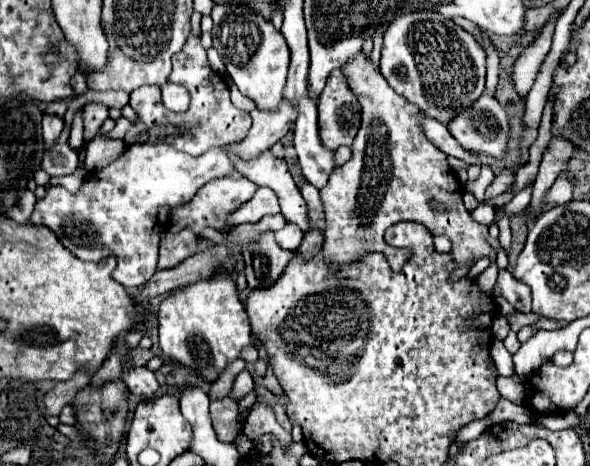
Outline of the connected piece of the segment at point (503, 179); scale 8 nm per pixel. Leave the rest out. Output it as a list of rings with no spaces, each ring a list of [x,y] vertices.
[[[505,169],[493,179],[493,183],[487,187],[487,191],[489,191],[489,195],[501,195],[503,191],[507,191],[511,187],[511,183],[513,183],[513,173]]]

